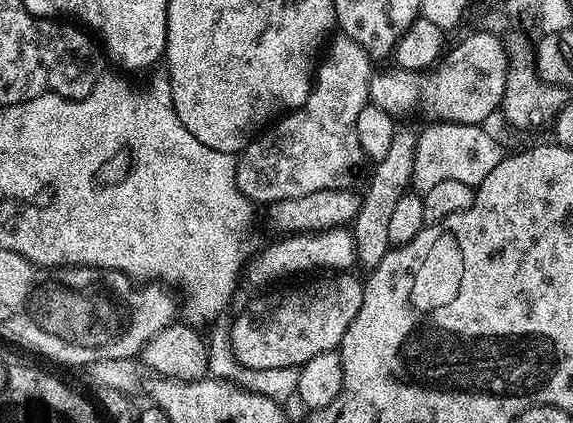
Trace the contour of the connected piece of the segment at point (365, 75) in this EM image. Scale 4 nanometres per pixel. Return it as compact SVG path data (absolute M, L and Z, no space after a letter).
M344 37L334 38L315 68L313 88L305 104L278 118L240 152L237 159L237 184L242 193L255 205L268 205L287 201L287 197L307 197L307 193L316 193L319 189L352 188L361 171L361 163L366 162L359 145L359 133L355 131L355 121L363 105L370 102L369 82L374 72L374 60L358 43Z

